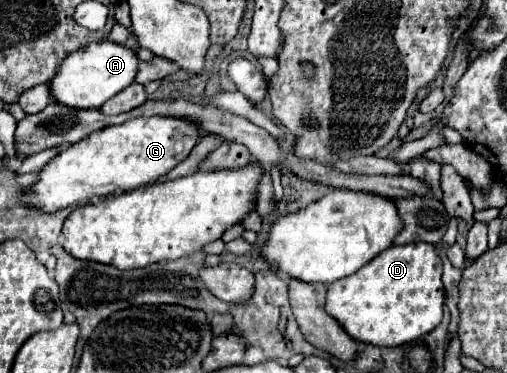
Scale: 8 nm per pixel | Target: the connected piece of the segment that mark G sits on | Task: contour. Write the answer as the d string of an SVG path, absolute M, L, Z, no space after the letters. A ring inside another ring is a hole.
M184 116L134 118L118 126L108 126L96 134L88 134L52 158L24 202L44 212L56 212L66 206L84 204L96 196L112 194L116 188L128 192L152 184L182 162L192 152L198 138L200 124Z

